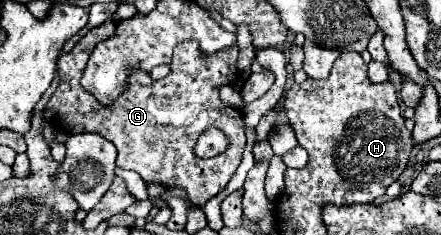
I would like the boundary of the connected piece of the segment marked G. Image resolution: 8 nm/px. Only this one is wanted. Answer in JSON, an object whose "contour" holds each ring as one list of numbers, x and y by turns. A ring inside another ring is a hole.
{"contour":[[112,20,88,32,68,54,58,60,60,84,46,106,46,122,68,134,94,132,110,140,118,148,116,164,126,170,138,172,146,182,176,186,186,190,190,202,204,206,210,198,218,196,230,178,234,176,242,150,246,146,244,136,244,116,236,108,226,106,220,100,220,88,230,86,240,78,236,60,238,46,224,48,212,56,204,56,196,40,180,42,174,48,172,72,162,80,152,80,146,72,132,72,128,78,126,92,110,106,104,108,86,92,80,84,80,76,86,68,90,52,100,40,114,34,116,24],[208,128,218,128,228,138,228,148,213,158,194,156,194,146,198,136]]}

